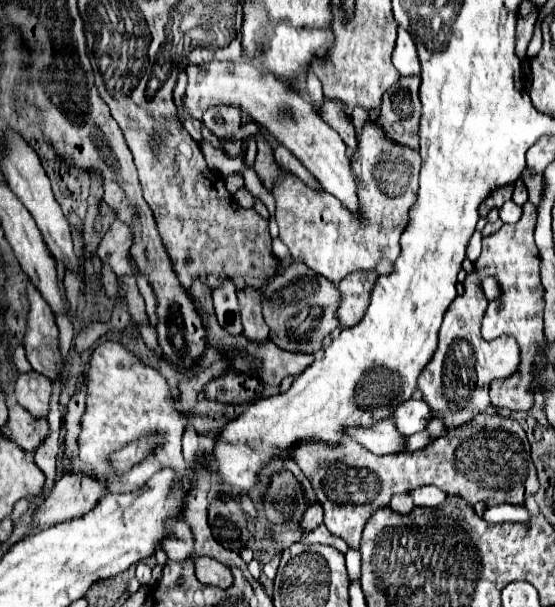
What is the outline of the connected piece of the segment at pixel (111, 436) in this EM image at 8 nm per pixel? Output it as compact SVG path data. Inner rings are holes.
M104 341L94 349L88 369L86 413L82 417L82 431L78 435L80 461L90 465L92 471L102 473L102 467L106 467L106 455L120 451L122 445L130 443L132 439L138 439L140 435L164 437L164 445L122 475L122 479L118 479L110 491L134 491L134 487L142 487L142 483L146 483L146 479L150 479L150 475L162 467L174 467L174 471L182 471L182 467L186 467L180 445L186 419L174 411L170 395L172 393L166 379L156 369L136 359L122 343Z

